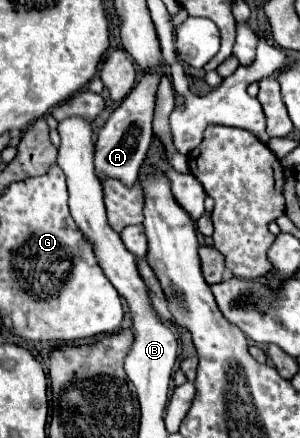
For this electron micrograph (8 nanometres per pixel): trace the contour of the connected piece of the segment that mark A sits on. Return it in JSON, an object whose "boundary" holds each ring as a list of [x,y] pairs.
{"boundary":[[[162,68],[148,70],[140,82],[130,90],[130,94],[122,100],[122,104],[108,118],[106,126],[100,130],[94,152],[94,166],[100,178],[118,178],[126,186],[134,186],[138,180],[138,170],[146,158],[146,152],[152,142],[152,116],[154,116],[154,100],[156,88],[162,76]]]}

